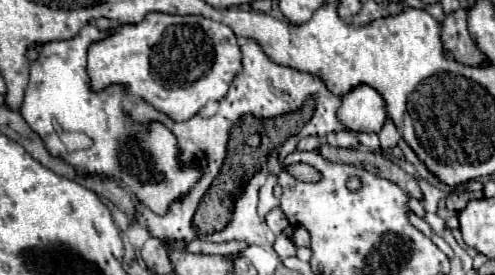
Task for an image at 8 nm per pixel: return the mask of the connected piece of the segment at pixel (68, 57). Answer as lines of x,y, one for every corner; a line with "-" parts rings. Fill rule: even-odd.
87,24
83,30
69,38
69,40
53,40
47,42
41,48
39,58
33,62
31,66
31,80
29,86
25,90
25,102
21,106
21,116
27,120
27,124
41,136
41,140
45,144
45,148
49,150
49,154
53,154
55,158
65,158
67,164
71,164
79,176
99,176
99,178
121,178
117,180
121,184
121,188
129,190
131,196
149,206
149,210
153,210
155,214
165,214
165,210
169,210
169,206
175,200
185,198
185,194
189,194
189,190
193,190
193,186
199,182
199,178
205,174
207,162
205,162
205,154
199,154
195,160
191,160
189,164
179,160
179,146
177,146
177,138
175,134
161,122
153,120
153,122
133,122
133,118
129,118
129,114
125,114
121,102
125,98
125,86
121,84
113,84
107,86
105,90
95,92
91,88
89,82
89,74
87,74
87,46
93,42
101,42
101,38
107,38
109,34
113,34
115,30
99,30
93,24
-
59,126
63,130
77,130
82,133
67,133
59,130

